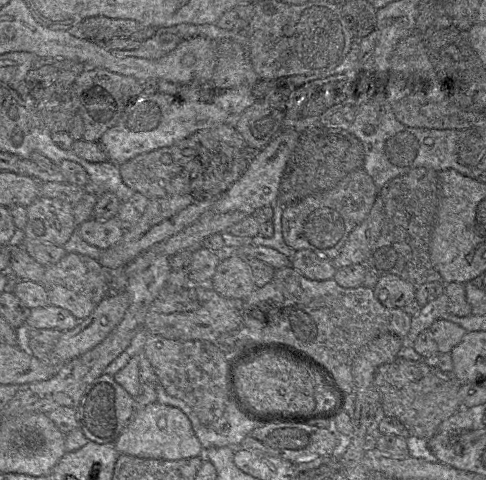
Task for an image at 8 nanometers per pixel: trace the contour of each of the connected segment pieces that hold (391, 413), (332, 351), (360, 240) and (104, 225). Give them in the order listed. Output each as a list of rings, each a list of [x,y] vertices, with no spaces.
[[[399,356],[393,362],[379,366],[374,380],[386,417],[398,419],[408,429],[410,436],[430,440],[438,433],[440,424],[462,408],[459,396],[461,382],[452,373],[443,372],[438,366],[428,366],[422,360],[407,360]]]
[[[291,265],[276,269],[272,280],[264,285],[263,287],[256,288],[252,294],[246,298],[243,302],[242,317],[240,330],[236,332],[236,352],[232,352],[228,357],[235,357],[245,351],[246,349],[265,342],[283,342],[290,345],[295,350],[305,353],[314,358],[318,363],[325,367],[331,375],[335,378],[339,384],[341,390],[346,394],[355,392],[355,382],[353,378],[353,363],[360,350],[366,346],[370,341],[375,338],[391,333],[397,335],[403,339],[406,339],[411,326],[411,316],[408,315],[402,308],[387,308],[382,305],[375,296],[372,288],[365,286],[355,288],[344,288],[341,287],[333,278],[329,280],[310,280],[304,277],[300,272],[294,269]]]
[[[378,195],[368,216],[348,235],[339,254],[332,260],[336,269],[364,264],[377,242],[384,223],[384,204]]]
[[[117,218],[107,221],[90,219],[78,227],[81,238],[94,247],[107,250],[117,244],[124,235]]]

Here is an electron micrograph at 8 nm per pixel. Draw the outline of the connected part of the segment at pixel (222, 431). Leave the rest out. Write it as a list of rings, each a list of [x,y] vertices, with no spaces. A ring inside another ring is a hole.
[[[159,383],[156,385],[156,392],[157,402],[176,407],[186,414],[204,451],[208,448],[224,446],[231,446],[237,449],[243,439],[252,430],[260,426],[257,422],[245,417],[234,406],[229,397],[229,402],[223,415],[211,425],[204,426],[188,404],[179,398],[169,395]]]

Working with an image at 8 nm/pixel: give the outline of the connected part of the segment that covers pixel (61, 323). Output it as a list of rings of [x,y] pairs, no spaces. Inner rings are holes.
[[[50,305],[33,309],[26,324],[30,329],[53,329],[66,333],[74,330],[79,322],[69,311]]]

